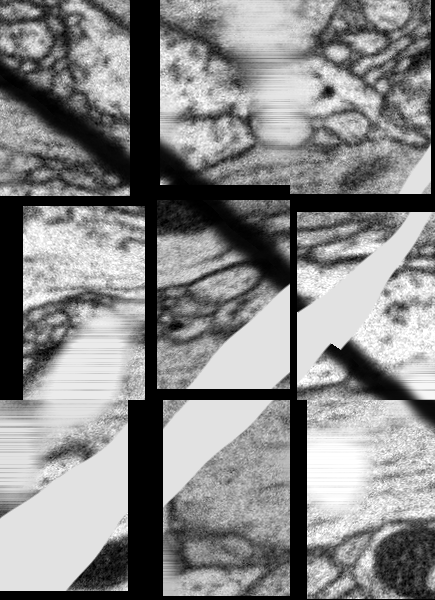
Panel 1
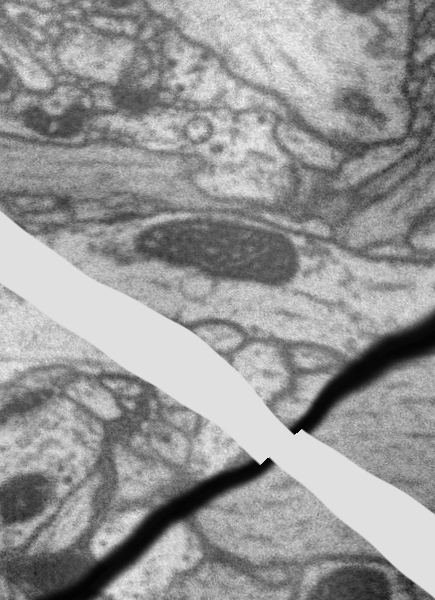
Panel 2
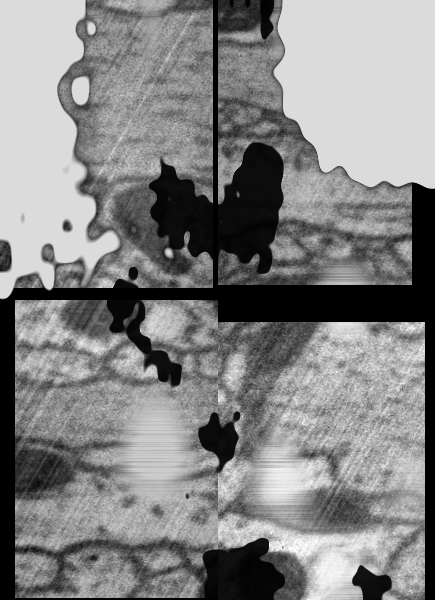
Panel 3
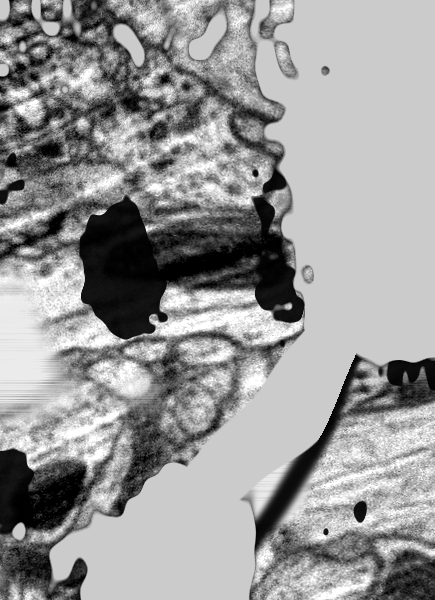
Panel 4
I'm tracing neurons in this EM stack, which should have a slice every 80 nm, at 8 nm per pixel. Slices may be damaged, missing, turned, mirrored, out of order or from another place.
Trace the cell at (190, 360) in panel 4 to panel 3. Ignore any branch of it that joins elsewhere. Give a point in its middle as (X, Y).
(31, 570)

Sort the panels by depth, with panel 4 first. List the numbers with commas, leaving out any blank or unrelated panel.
4, 2, 1, 3

